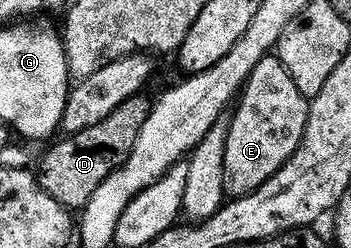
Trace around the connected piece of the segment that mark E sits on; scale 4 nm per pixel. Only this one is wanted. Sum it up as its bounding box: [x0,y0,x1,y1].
[223,55,308,197]

